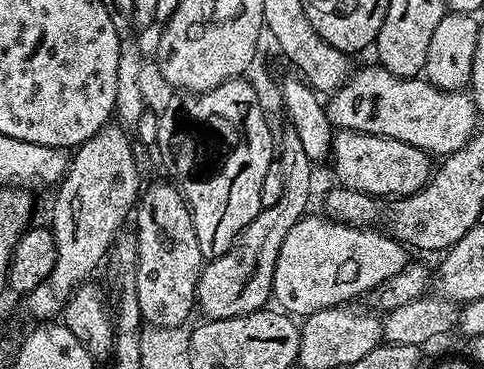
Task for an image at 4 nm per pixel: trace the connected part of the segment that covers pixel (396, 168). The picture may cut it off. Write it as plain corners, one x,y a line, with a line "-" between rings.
338,130
333,137
331,164
340,186
374,197
408,197
421,190
431,178
430,156
407,141

